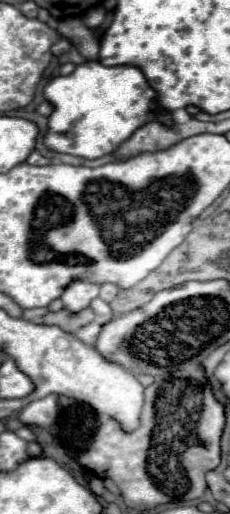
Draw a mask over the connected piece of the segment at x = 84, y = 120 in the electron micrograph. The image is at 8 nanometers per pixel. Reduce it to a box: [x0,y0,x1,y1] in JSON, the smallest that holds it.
[44,62,172,160]

